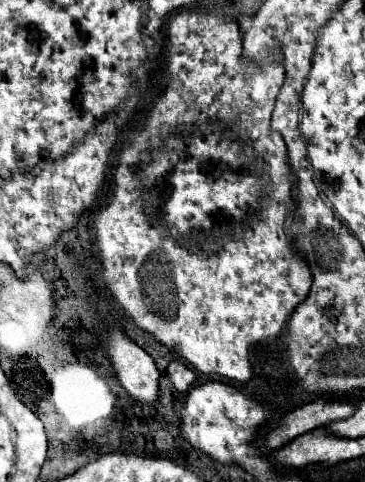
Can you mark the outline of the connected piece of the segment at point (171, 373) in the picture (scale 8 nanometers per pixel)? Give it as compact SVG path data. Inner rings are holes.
M180 359L170 361L170 365L168 365L168 377L170 377L170 381L174 383L176 391L180 391L180 393L188 391L190 385L194 383L194 379L196 379L194 371L192 371L186 363L182 363Z

